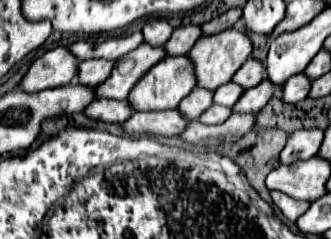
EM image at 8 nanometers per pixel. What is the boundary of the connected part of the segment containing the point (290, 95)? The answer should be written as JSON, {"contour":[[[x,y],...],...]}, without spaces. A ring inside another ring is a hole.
{"contour":[[[296,74],[292,78],[288,78],[284,82],[284,90],[282,90],[282,100],[290,102],[290,104],[298,104],[304,98],[308,98],[310,92],[310,78],[306,78],[306,74]]]}

